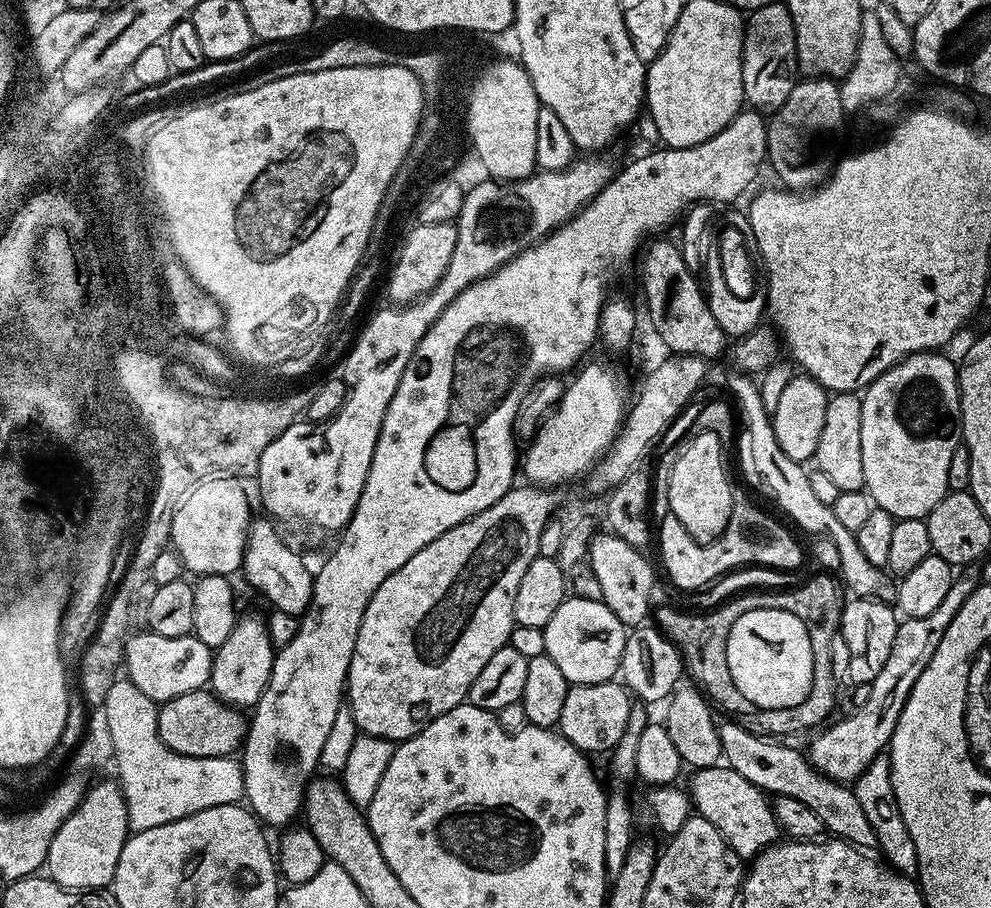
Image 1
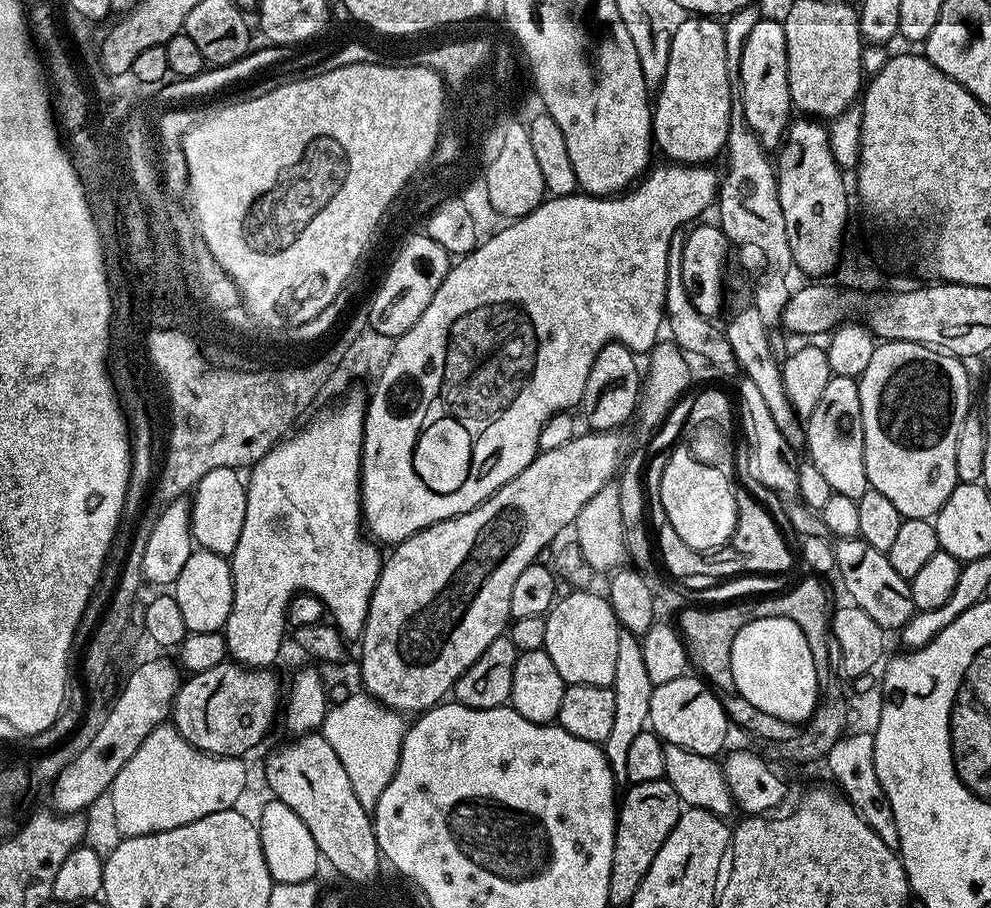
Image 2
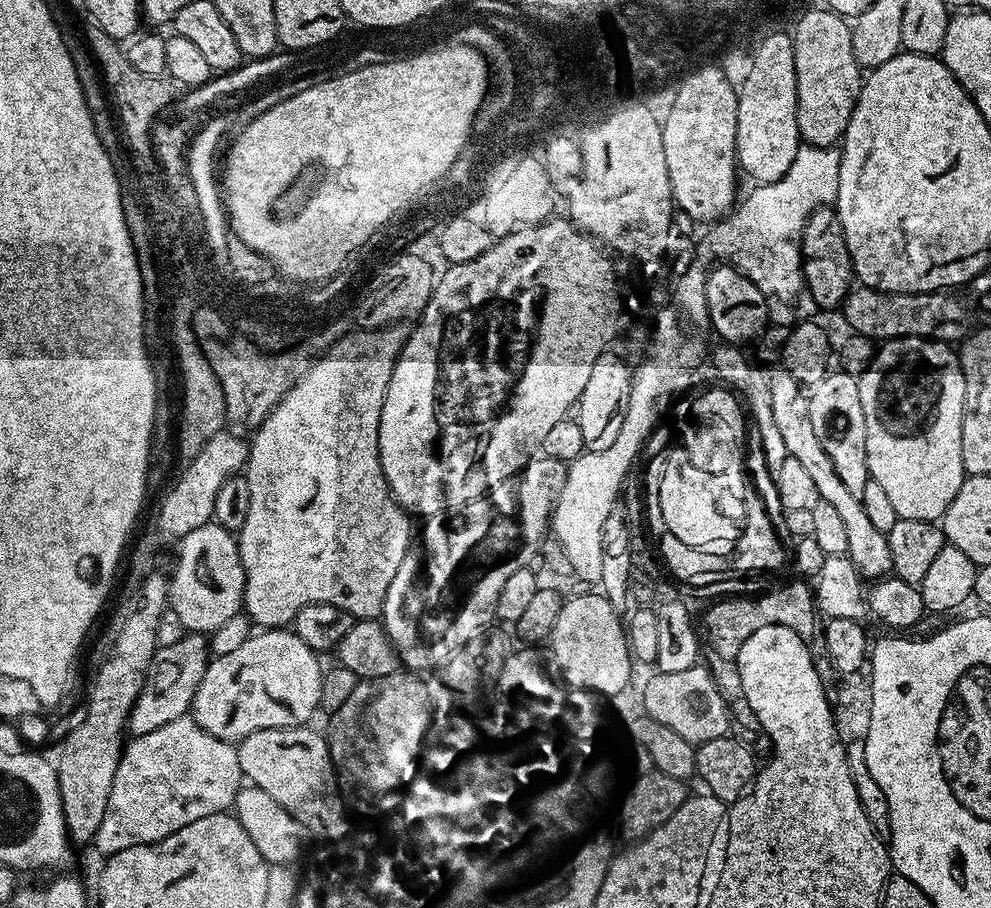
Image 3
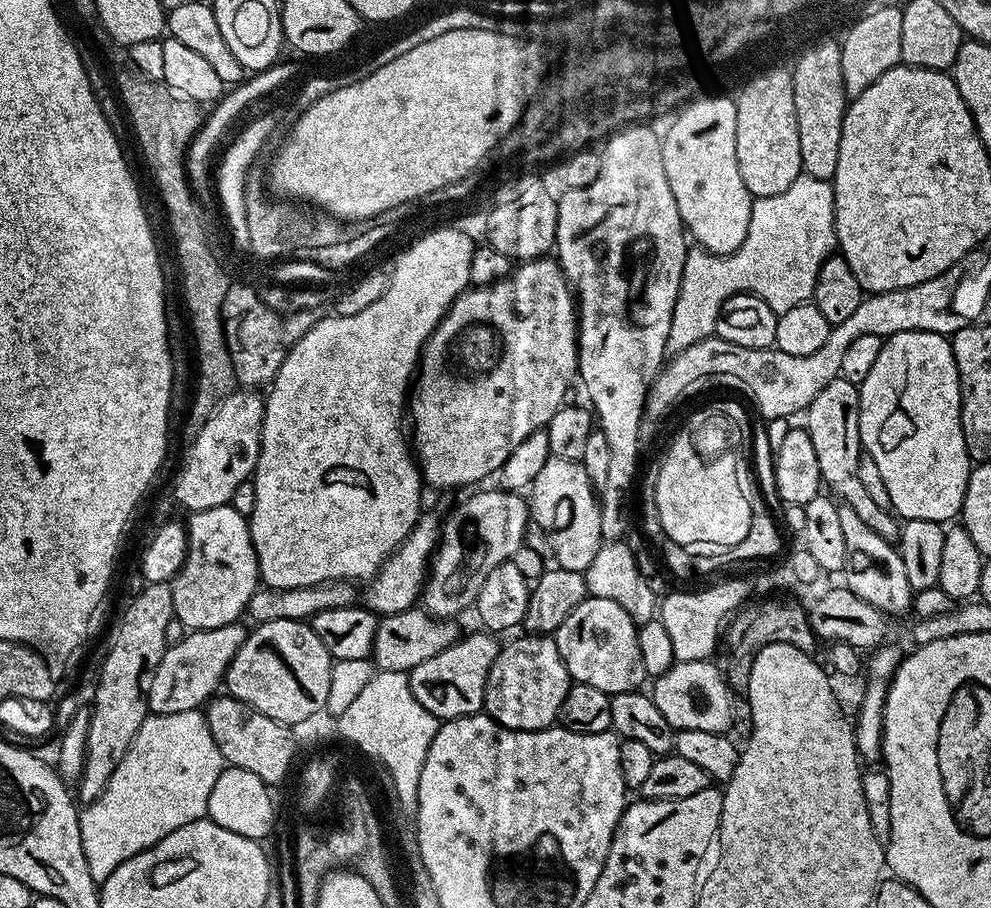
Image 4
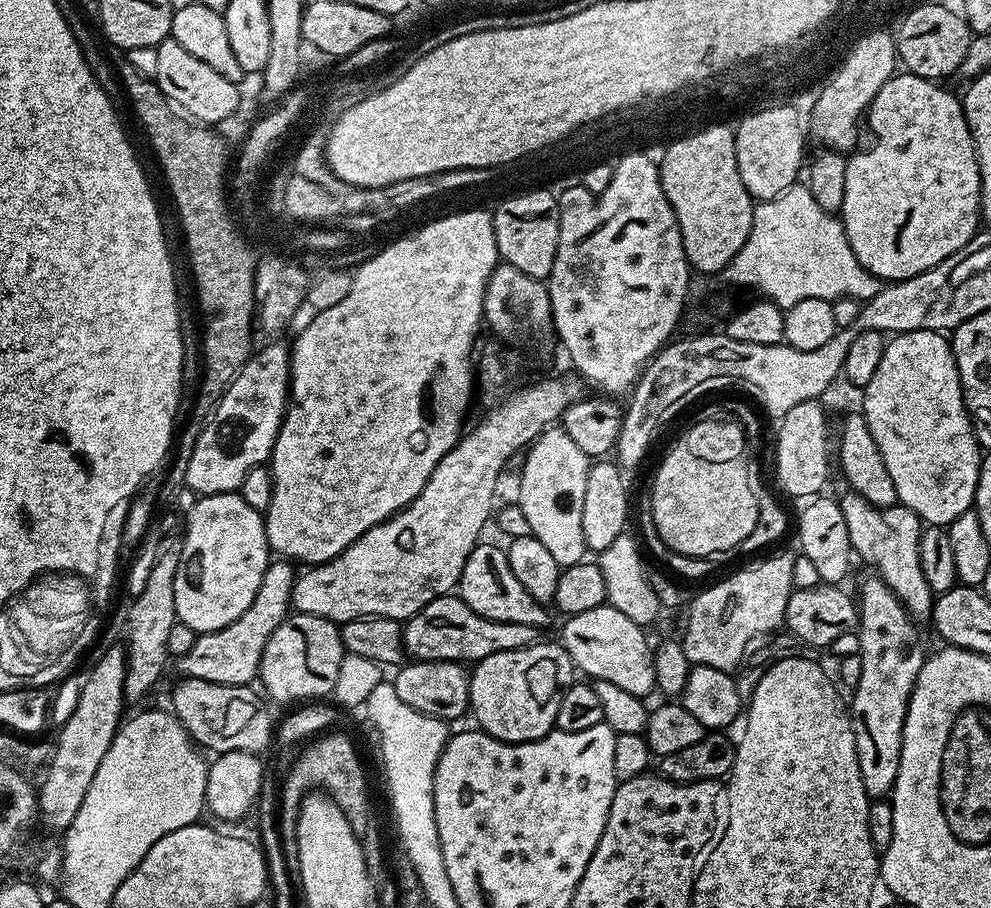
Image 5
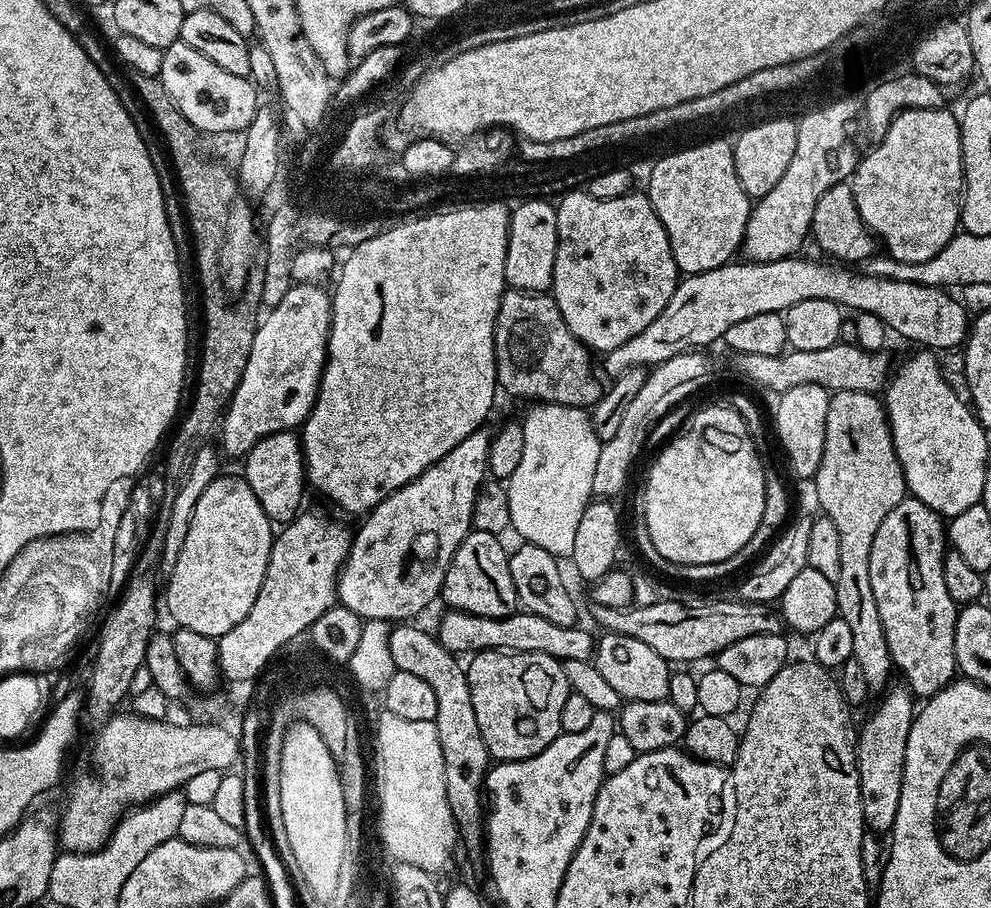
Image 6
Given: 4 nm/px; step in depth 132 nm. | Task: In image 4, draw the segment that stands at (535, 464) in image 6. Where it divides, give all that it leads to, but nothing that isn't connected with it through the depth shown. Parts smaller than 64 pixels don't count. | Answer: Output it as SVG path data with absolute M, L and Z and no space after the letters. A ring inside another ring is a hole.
M549 457L542 466L540 474L530 487L530 514L533 521L539 523L543 529L551 534L551 545L554 546L556 554L555 563L557 567L585 572L596 554L598 554L604 541L601 538L601 514L599 499L596 490L589 482L589 476L581 461Z

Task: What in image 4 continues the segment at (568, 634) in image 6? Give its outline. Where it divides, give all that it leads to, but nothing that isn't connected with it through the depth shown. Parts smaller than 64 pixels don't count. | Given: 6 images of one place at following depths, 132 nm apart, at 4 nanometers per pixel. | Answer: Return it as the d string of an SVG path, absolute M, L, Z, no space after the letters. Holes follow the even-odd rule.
M413 606L404 612L395 612L389 616L380 616L376 633L374 634L373 648L370 660L379 671L382 672L412 672L414 666L434 658L434 654L442 654L451 644L461 639L462 631L456 625L457 621L452 618L433 618L419 607Z

